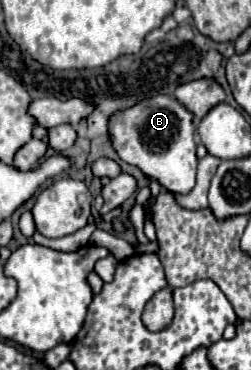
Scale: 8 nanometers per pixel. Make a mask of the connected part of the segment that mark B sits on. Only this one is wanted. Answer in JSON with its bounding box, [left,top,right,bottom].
[111,96,197,194]

